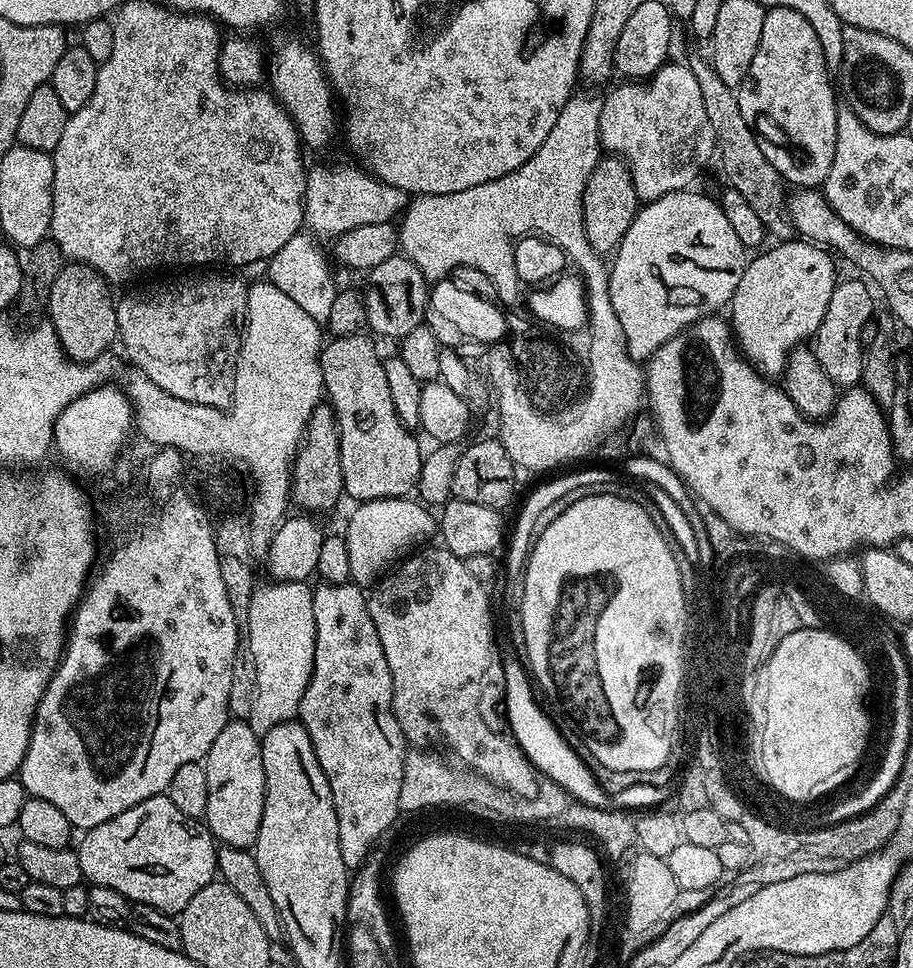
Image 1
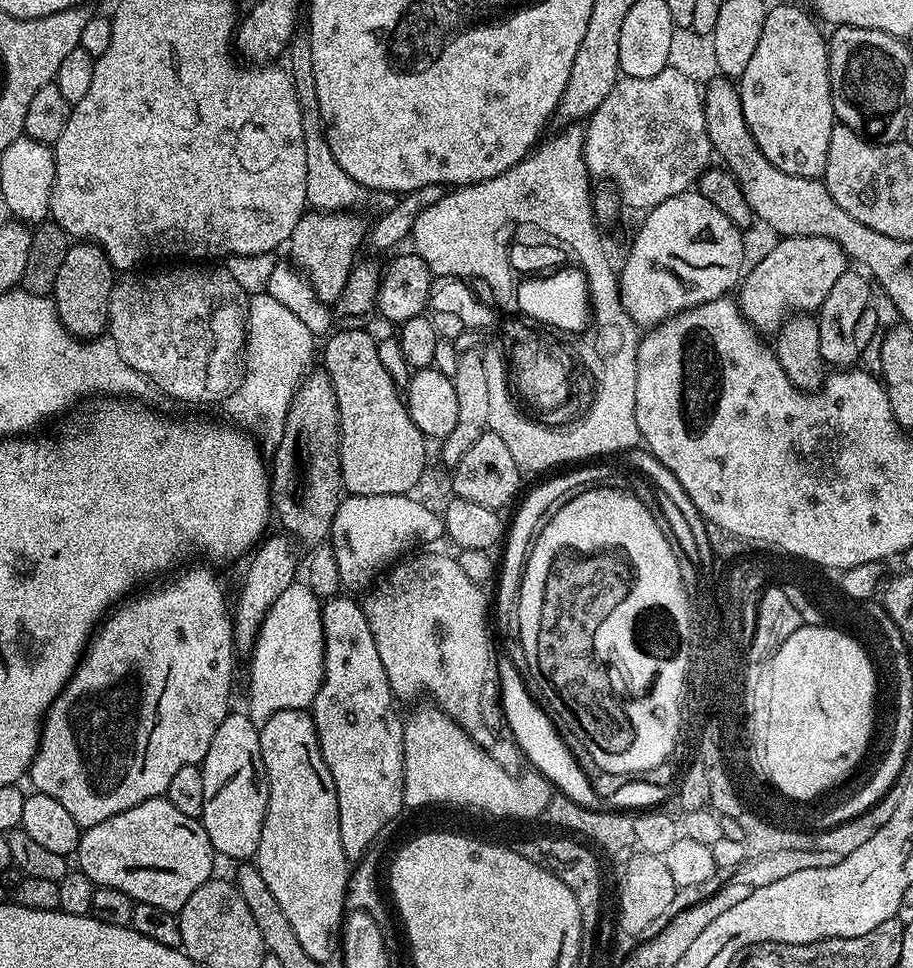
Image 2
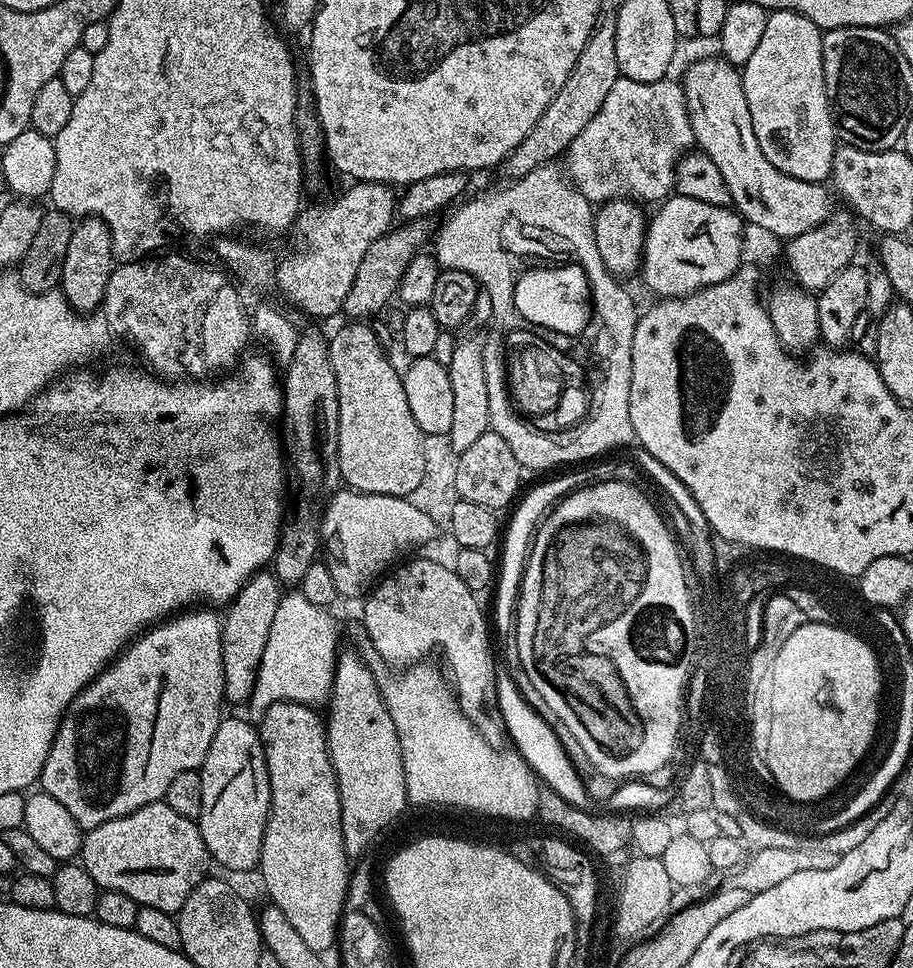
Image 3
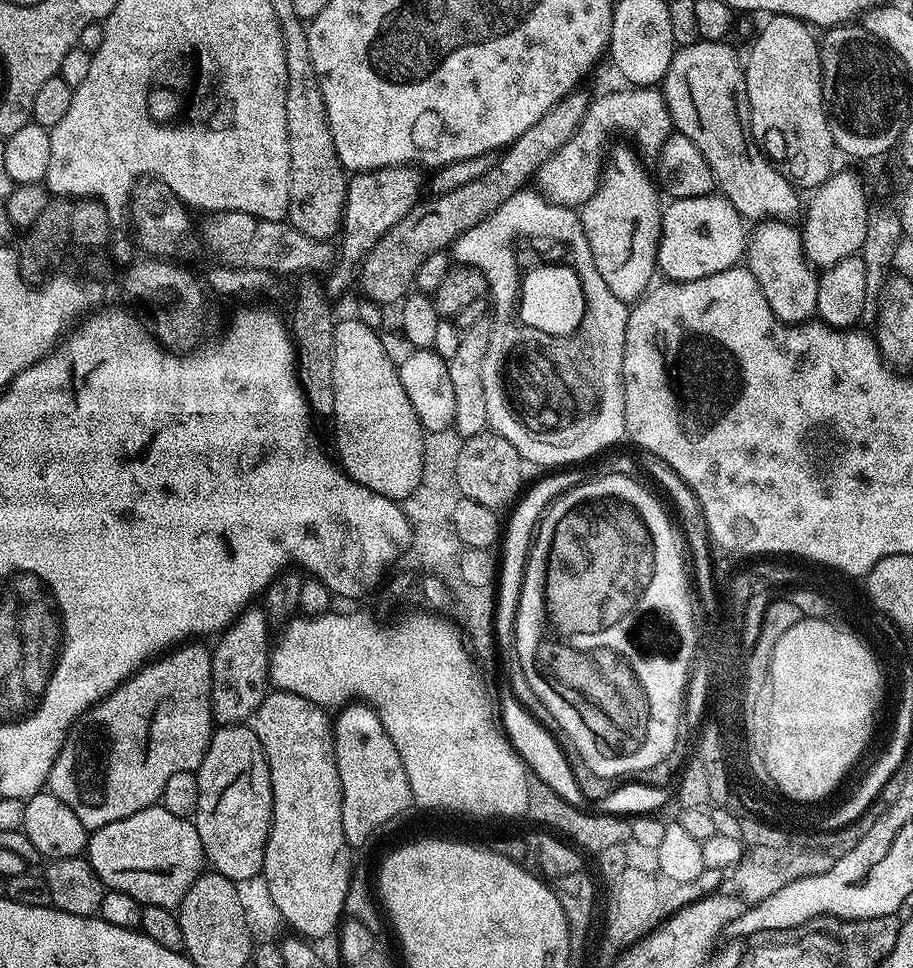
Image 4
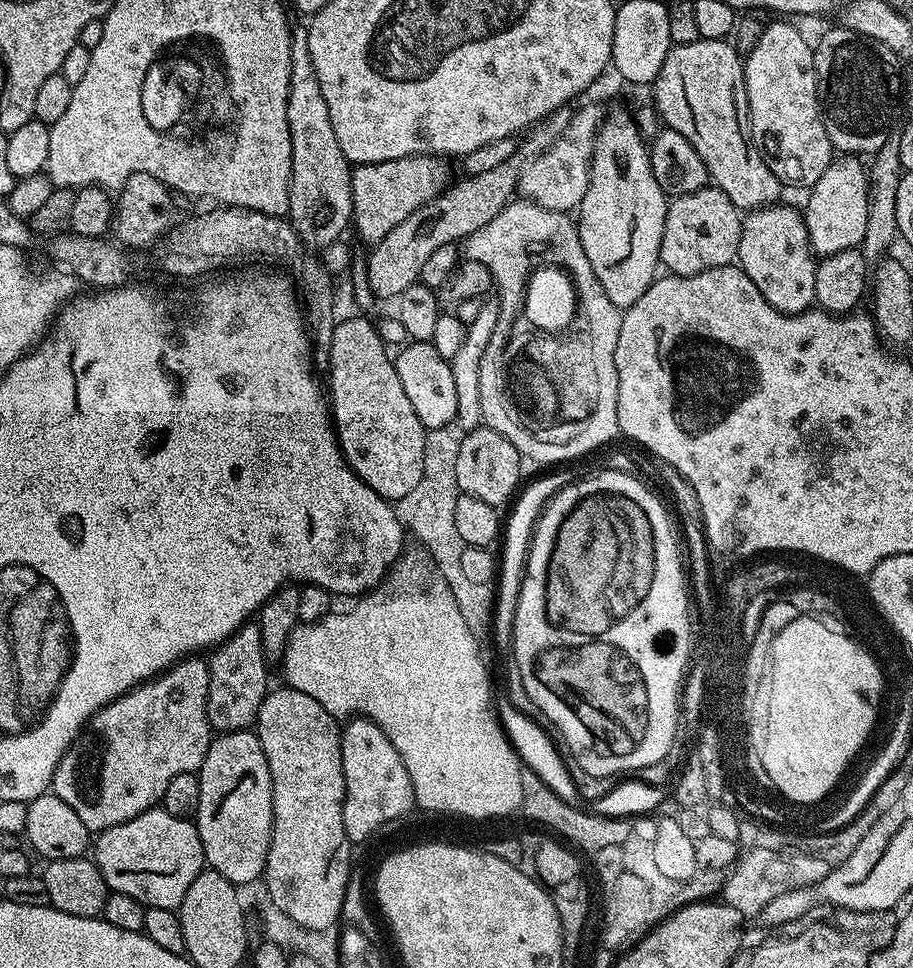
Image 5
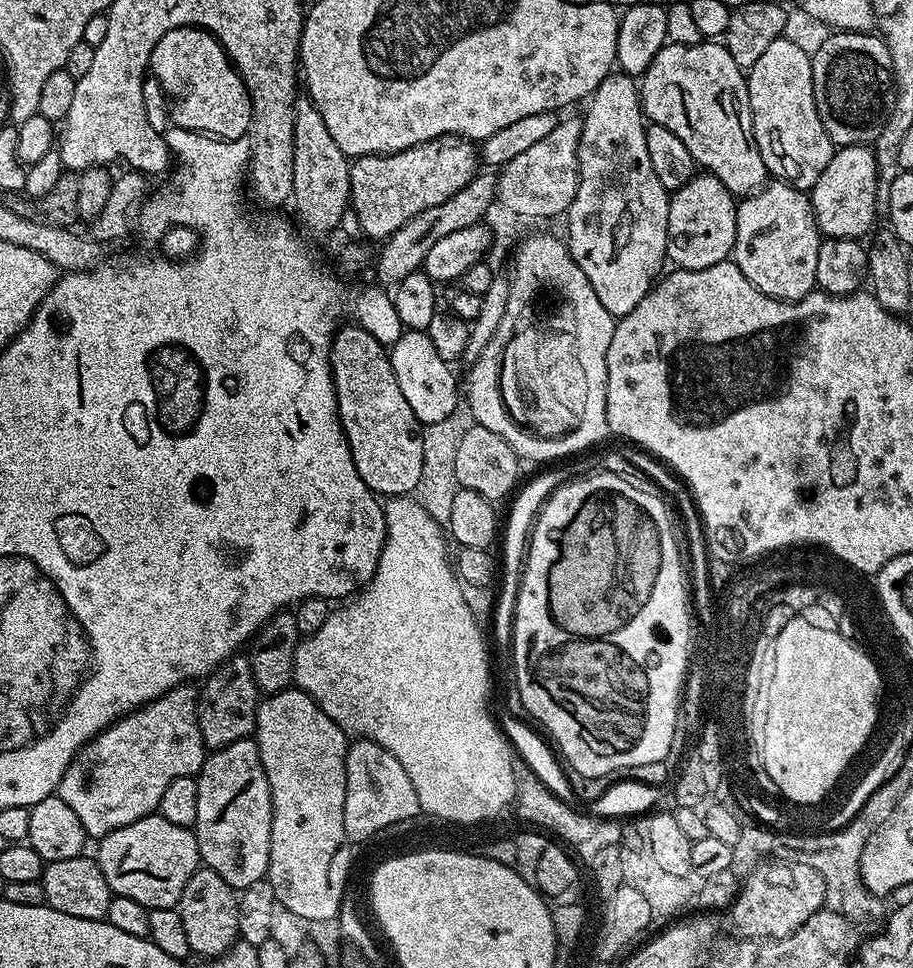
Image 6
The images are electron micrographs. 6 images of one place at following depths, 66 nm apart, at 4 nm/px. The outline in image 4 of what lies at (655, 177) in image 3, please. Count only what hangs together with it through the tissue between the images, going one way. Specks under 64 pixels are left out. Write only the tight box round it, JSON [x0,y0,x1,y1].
[538,86,674,206]

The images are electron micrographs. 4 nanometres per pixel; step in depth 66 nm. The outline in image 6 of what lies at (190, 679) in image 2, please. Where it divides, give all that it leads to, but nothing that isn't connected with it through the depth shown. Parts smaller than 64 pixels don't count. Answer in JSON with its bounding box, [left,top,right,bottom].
[58,686,205,838]

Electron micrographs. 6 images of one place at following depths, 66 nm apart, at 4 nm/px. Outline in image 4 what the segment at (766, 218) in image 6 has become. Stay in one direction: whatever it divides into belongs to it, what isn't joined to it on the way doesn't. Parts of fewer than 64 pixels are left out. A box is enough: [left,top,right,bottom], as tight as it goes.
[746,220,818,326]

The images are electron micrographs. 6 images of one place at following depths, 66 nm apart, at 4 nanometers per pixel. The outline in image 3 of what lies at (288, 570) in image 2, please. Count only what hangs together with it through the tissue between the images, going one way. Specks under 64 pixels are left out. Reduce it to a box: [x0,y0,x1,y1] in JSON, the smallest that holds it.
[220,570,282,705]

